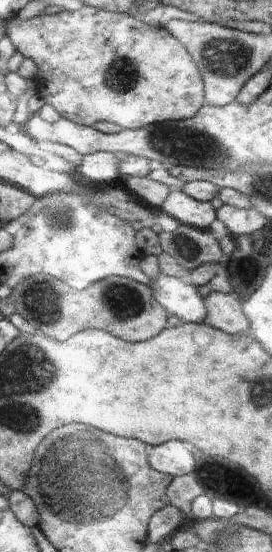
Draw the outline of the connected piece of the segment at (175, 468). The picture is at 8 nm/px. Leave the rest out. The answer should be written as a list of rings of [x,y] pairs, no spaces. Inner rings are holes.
[[[171,440],[161,446],[153,446],[151,454],[149,454],[149,464],[155,470],[171,474],[171,476],[189,474],[195,468],[193,454],[179,440]]]

